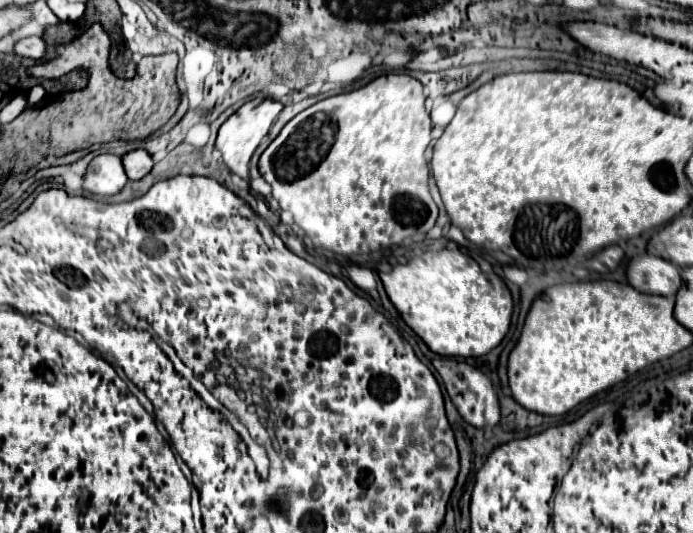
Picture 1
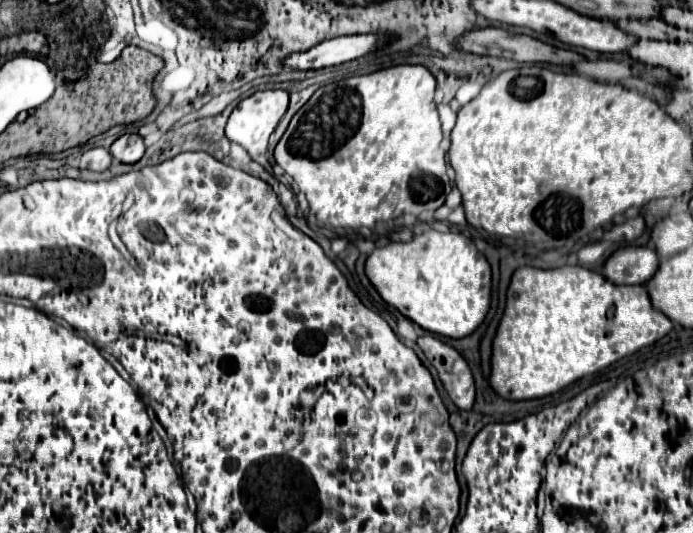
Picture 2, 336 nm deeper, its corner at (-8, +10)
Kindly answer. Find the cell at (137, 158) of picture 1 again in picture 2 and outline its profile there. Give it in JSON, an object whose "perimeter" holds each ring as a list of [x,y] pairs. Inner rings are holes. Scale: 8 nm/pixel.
{"perimeter":[[[121,135],[119,139],[113,141],[109,151],[121,163],[135,163],[135,161],[139,161],[143,157],[145,143],[143,143],[143,139],[139,135]]]}

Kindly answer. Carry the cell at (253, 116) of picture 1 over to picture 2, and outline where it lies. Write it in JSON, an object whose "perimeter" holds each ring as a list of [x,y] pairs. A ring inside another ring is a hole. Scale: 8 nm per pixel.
{"perimeter":[[[277,89],[277,91],[257,91],[257,93],[253,93],[251,97],[243,99],[233,109],[233,113],[229,115],[229,121],[227,121],[227,127],[225,127],[227,139],[245,147],[253,161],[257,161],[257,163],[261,163],[263,167],[269,169],[267,141],[269,141],[269,135],[273,133],[273,129],[277,127],[277,123],[281,121],[281,117],[285,115],[287,105],[289,105],[289,93],[287,91]]]}

